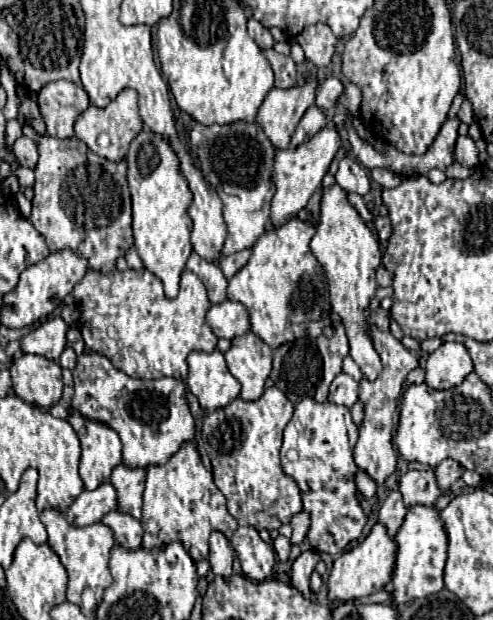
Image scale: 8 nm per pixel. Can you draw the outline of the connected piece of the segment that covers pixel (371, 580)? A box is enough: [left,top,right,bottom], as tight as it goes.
[327,522,395,602]

